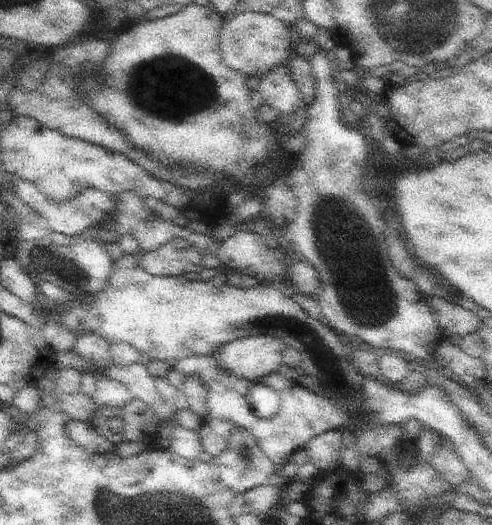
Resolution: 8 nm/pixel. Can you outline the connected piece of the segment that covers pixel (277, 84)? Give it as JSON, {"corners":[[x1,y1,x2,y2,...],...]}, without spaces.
{"corners":[[289,63,274,68,273,71,268,72,266,76,261,78,261,84,257,86,258,91,262,95,263,105,273,107,279,114,290,114,302,108,304,102,302,100,302,92,294,82]]}

